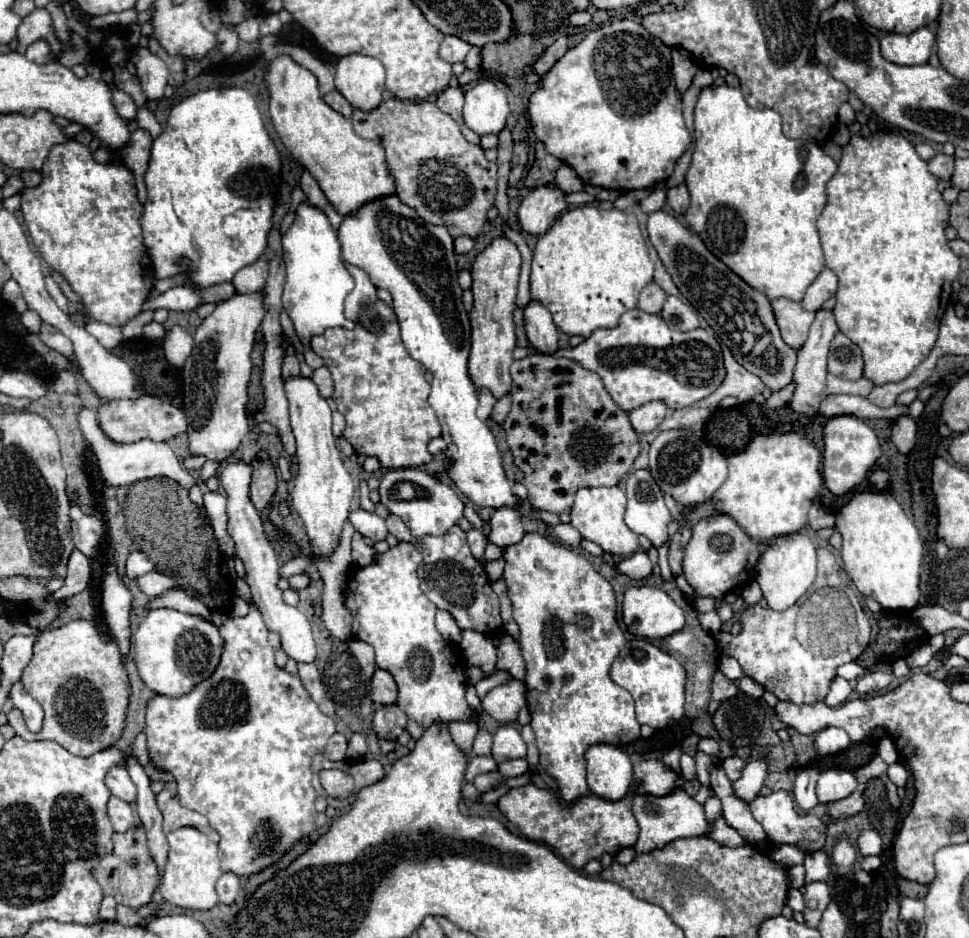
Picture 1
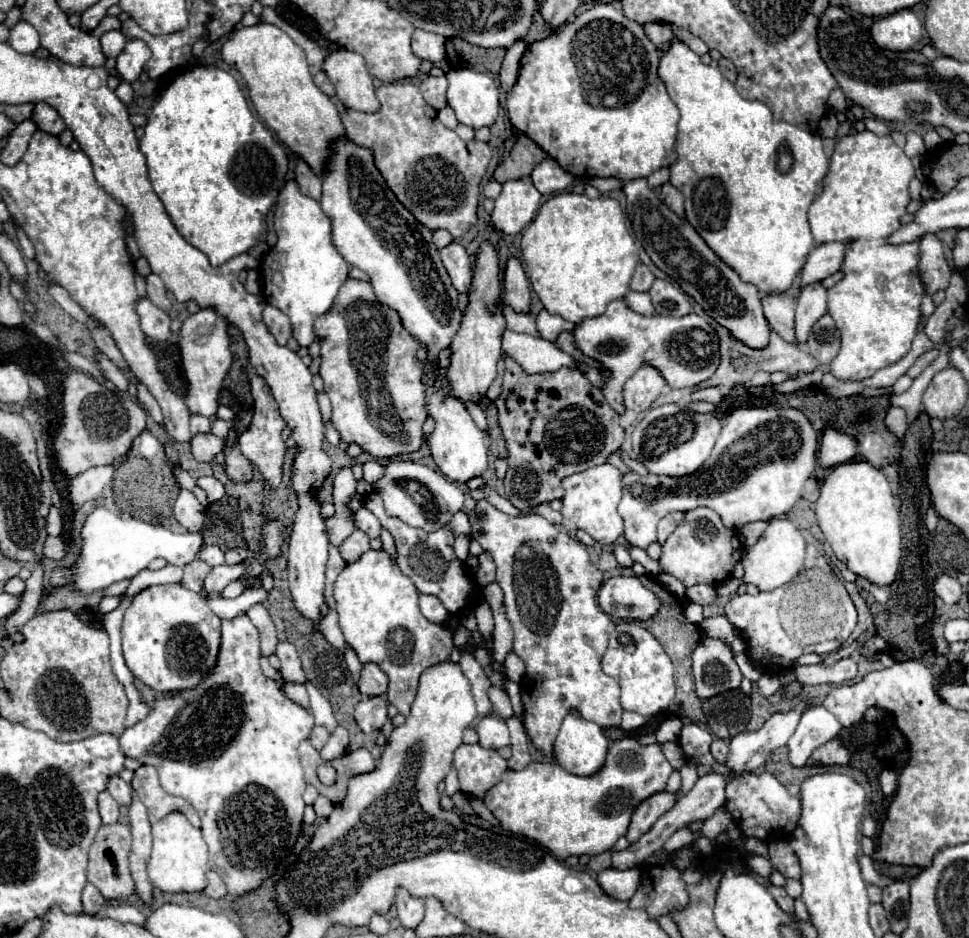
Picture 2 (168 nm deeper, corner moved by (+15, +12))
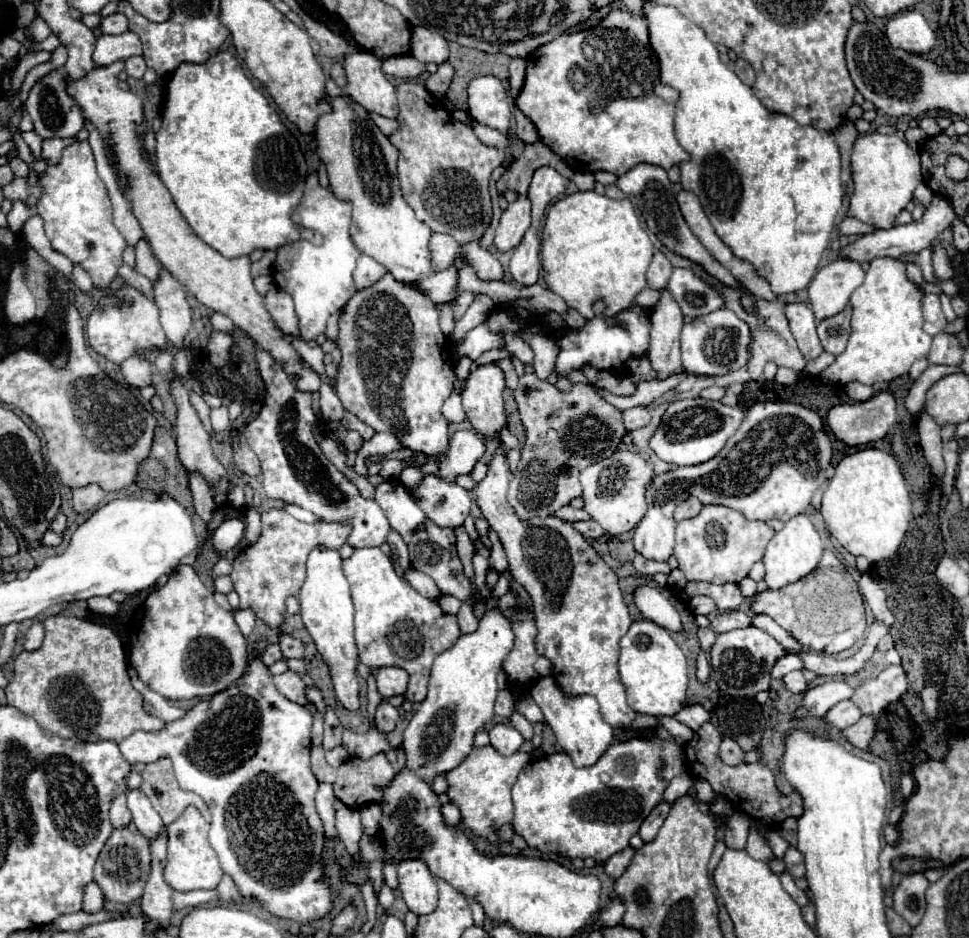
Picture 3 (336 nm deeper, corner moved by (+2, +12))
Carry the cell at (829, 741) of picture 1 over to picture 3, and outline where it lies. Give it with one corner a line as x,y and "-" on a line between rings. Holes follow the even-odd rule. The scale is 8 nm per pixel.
845,699
841,703
837,703
833,709
827,711
825,719
827,723
839,727
839,729
847,729
853,723
857,723
861,717
861,709
857,709
857,705
851,699

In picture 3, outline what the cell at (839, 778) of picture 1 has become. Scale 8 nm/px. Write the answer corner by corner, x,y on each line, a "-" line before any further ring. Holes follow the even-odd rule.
863,715
855,725
851,725
849,729
845,729
845,737
859,749
867,749
869,741
873,739
877,731
877,719
873,715

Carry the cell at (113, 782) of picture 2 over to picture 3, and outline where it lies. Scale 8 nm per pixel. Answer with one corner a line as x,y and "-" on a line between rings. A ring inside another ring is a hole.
139,789
127,791
127,805
129,811
133,813
133,825
149,841
153,841
153,837
157,837
157,833
165,829
165,823
161,821
159,813
153,811
151,801

